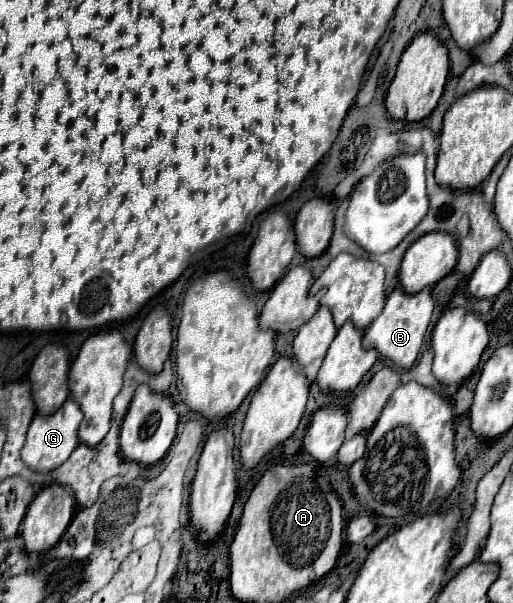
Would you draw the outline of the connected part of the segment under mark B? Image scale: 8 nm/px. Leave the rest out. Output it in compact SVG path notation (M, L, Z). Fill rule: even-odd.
M400 287L394 289L392 295L386 299L386 305L384 305L382 313L364 331L364 339L362 339L364 349L376 349L382 357L394 361L402 369L410 369L416 363L418 353L422 349L432 311L434 311L434 301L430 297L430 289L424 289L416 295L404 293Z

